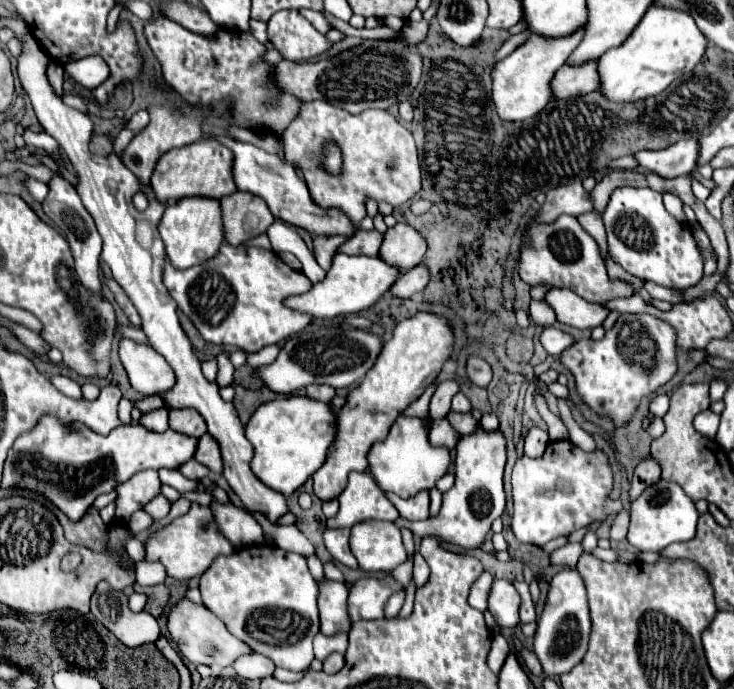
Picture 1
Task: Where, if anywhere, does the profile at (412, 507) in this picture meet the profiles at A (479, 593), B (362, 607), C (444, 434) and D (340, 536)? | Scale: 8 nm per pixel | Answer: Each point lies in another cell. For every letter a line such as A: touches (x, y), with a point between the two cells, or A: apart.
A: apart
B: apart
C: apart
D: apart

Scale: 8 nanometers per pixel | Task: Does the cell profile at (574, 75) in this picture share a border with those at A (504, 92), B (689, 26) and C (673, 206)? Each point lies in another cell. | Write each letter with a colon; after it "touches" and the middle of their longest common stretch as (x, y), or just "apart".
A: touches (552, 78)
B: touches (597, 75)
C: apart

